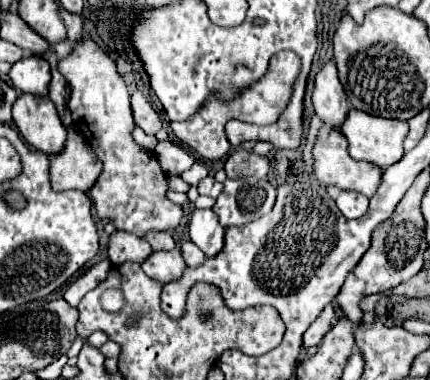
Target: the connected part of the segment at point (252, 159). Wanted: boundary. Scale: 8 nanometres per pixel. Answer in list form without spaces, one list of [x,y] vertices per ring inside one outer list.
[[[239,149],[227,157],[225,171],[227,171],[229,179],[239,179],[239,177],[263,179],[269,173],[269,159],[263,155],[257,155],[253,151]]]

